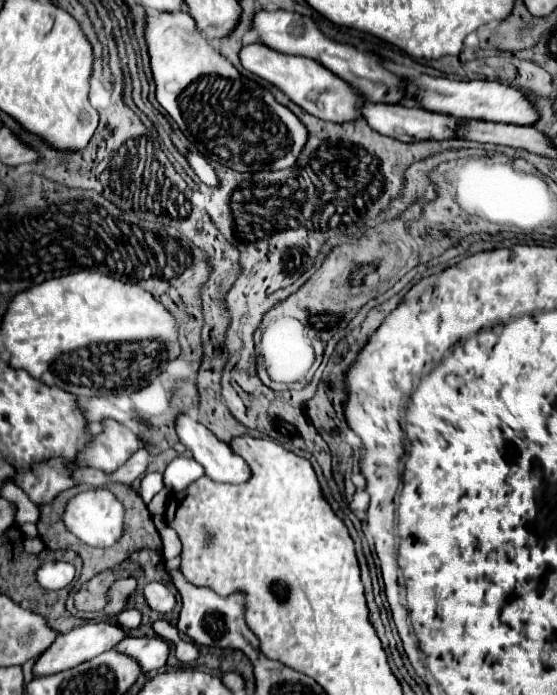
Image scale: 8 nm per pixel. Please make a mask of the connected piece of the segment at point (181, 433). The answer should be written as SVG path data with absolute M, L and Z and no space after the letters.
M190 415L176 417L178 441L192 451L192 457L204 467L206 475L220 483L244 483L250 475L244 459L234 455L226 443L220 443L202 423Z

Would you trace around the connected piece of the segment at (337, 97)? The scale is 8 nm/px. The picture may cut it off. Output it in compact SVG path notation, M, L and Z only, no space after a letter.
M252 43L252 45L242 47L240 63L246 71L272 83L284 95L288 95L290 101L298 103L302 109L306 109L312 115L318 115L320 119L344 123L344 119L360 117L356 91L352 91L352 87L348 87L348 83L344 83L342 79L336 79L336 75L332 75L326 67L320 67L320 63L312 63L312 59L284 55L284 53L264 47L262 43Z

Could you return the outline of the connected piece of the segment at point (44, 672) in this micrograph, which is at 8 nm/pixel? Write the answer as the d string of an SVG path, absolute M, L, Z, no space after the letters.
M86 623L82 627L76 627L64 635L58 635L56 641L44 651L38 655L34 667L32 667L32 675L34 677L48 677L48 675L56 675L56 673L62 673L62 671L68 671L68 669L74 669L76 665L84 663L84 661L90 661L92 657L112 649L120 639L124 639L126 633L116 627L116 625L110 625L110 623Z

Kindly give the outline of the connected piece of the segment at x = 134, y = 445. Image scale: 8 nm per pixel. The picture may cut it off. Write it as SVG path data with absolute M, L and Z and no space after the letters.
M104 419L102 425L104 431L94 435L76 459L88 467L112 473L140 449L140 439L130 427L114 419Z

